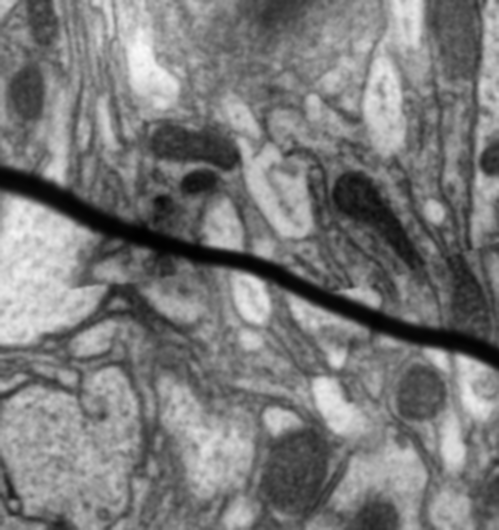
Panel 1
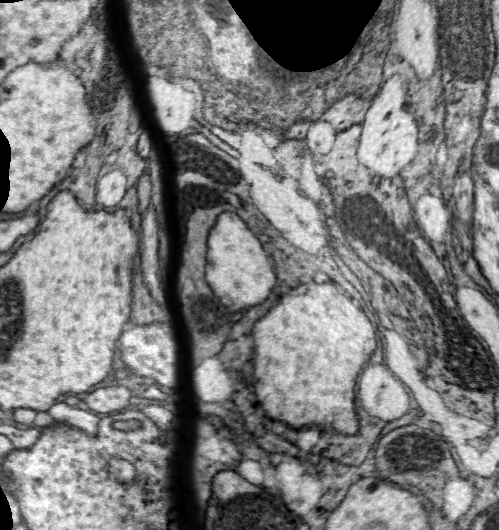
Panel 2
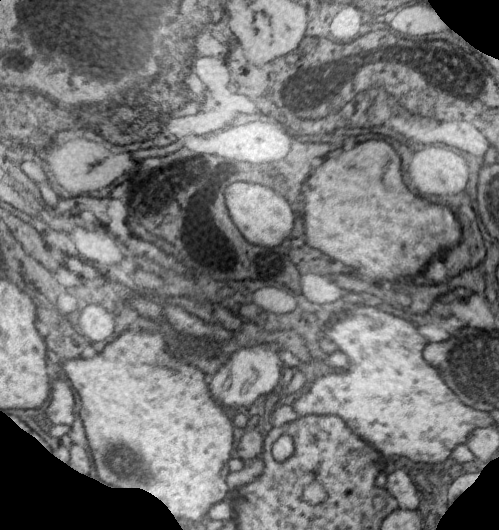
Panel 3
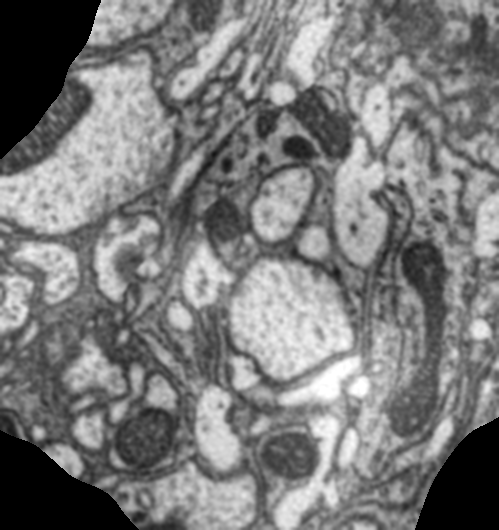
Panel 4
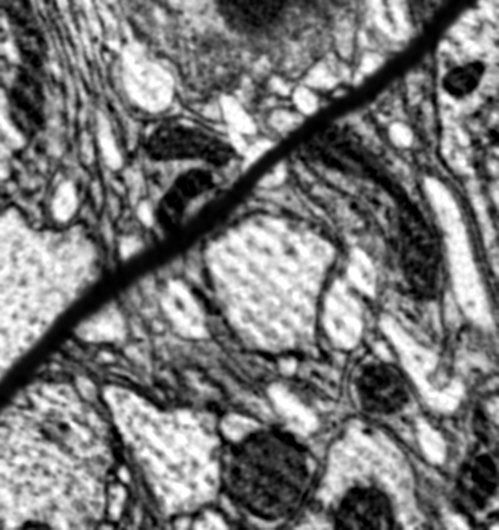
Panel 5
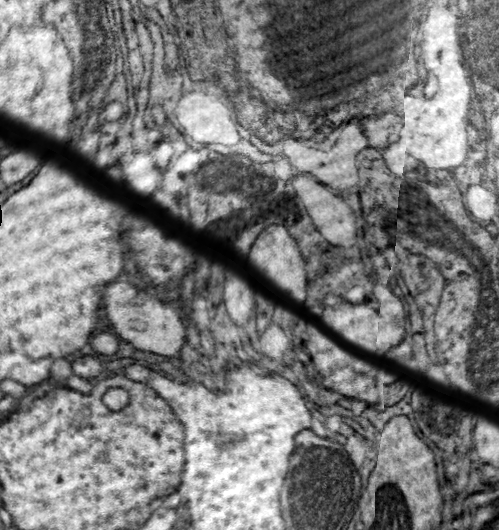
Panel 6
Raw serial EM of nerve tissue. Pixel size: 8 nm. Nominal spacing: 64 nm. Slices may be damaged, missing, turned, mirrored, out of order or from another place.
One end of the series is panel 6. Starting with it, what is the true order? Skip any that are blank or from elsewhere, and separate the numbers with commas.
6, 3, 2, 5, 1, 4

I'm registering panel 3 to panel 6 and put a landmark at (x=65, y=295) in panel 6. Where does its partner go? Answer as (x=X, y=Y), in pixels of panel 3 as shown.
(x=190, y=424)

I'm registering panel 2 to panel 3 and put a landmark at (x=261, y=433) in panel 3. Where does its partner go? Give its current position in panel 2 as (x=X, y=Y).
(x=121, y=403)

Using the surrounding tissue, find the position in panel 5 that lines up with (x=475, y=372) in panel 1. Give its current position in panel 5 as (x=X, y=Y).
(x=422, y=363)

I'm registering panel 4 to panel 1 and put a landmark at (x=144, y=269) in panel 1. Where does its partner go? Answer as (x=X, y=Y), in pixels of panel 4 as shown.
(x=138, y=243)

